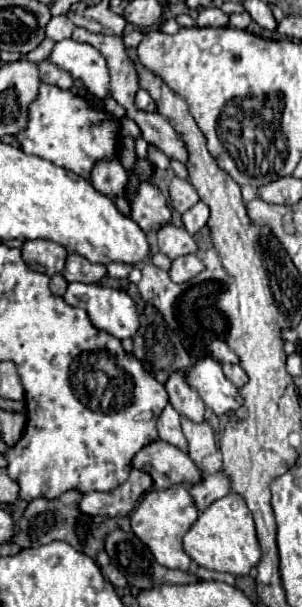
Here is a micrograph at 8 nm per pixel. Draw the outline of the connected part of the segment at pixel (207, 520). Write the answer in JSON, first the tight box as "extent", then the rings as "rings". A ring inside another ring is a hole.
{"extent":[184,493,260,577],"rings":[[[230,493],[214,501],[206,511],[202,511],[190,531],[184,535],[184,551],[200,567],[220,573],[232,573],[244,577],[260,561],[260,545],[254,531],[252,513],[248,511],[244,499],[236,493]]]}

